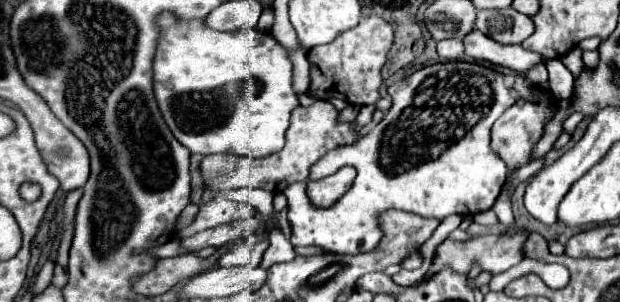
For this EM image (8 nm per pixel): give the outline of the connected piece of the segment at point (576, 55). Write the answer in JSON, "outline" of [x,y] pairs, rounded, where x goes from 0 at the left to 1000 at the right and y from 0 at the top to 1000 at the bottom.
{"outline":[[[931,152],[931,159],[918,166],[911,185],[905,185],[905,205],[908,205],[908,212],[924,238],[924,252],[931,258],[934,238],[937,238],[937,225],[940,225],[940,205],[937,205],[937,159]]]}

